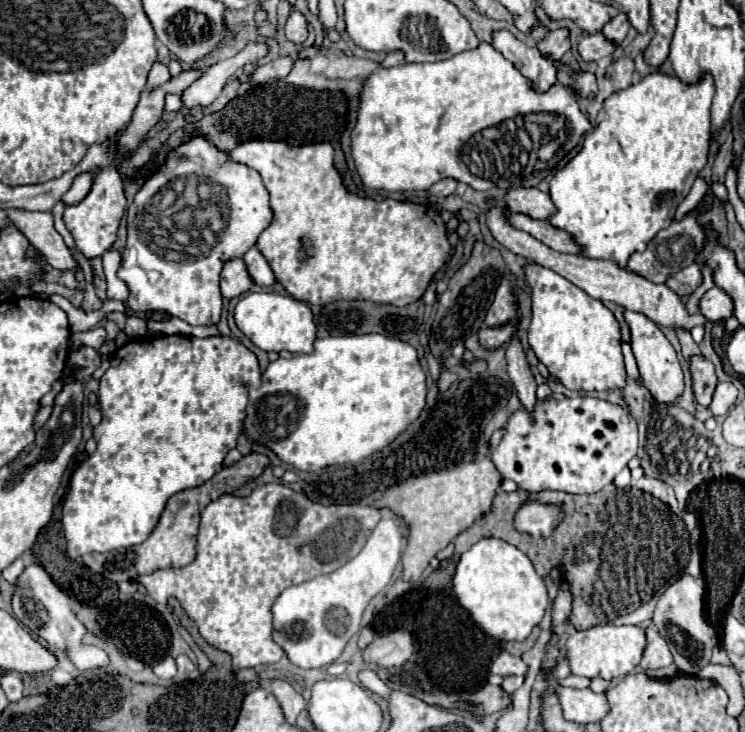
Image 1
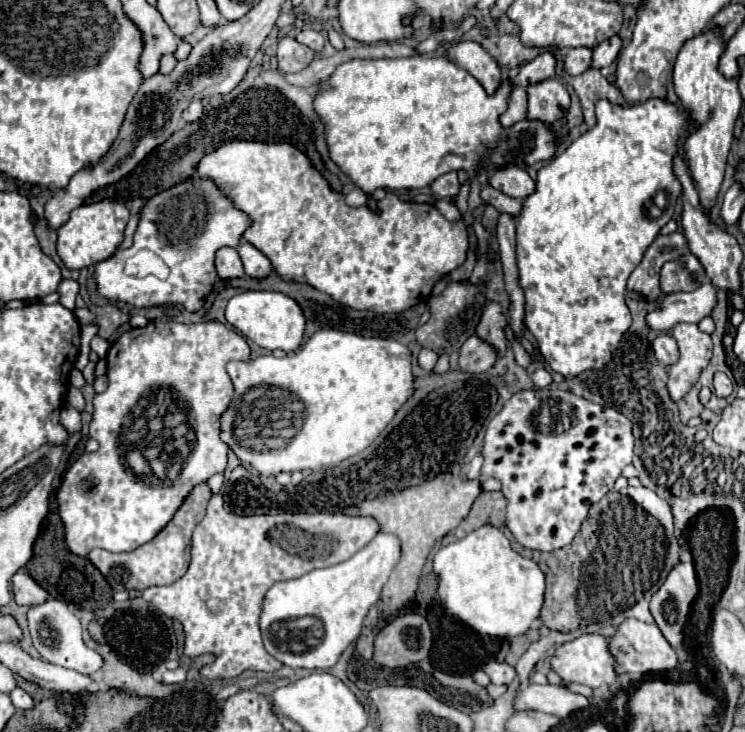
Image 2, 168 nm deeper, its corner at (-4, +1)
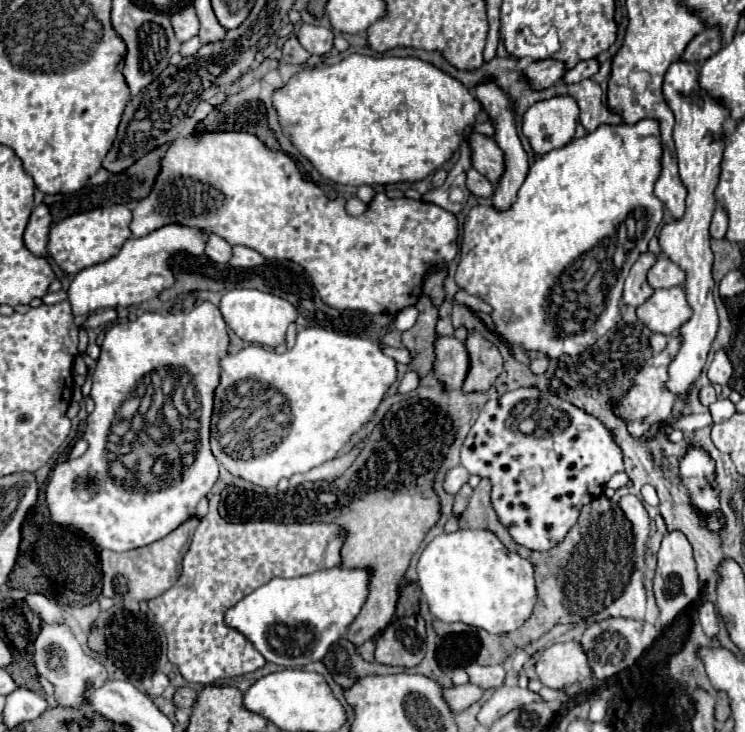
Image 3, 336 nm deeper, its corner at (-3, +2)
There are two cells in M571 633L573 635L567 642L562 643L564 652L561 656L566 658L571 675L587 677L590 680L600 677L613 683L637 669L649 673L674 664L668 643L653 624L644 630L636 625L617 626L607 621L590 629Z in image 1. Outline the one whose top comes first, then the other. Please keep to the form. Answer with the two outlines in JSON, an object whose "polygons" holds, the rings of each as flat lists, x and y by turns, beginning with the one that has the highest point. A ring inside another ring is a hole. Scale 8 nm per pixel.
{"polygons":[[[607,621,590,629,571,631,571,633,573,635,567,639,567,642,562,643,564,652,561,657,566,658,571,675,587,677,590,680,600,677,613,683,637,671,647,646,644,629,636,625,617,626]],[[649,625,645,630,647,646,643,651,639,671,649,673,674,664,673,655,669,650,668,643,661,637,655,625]]]}

